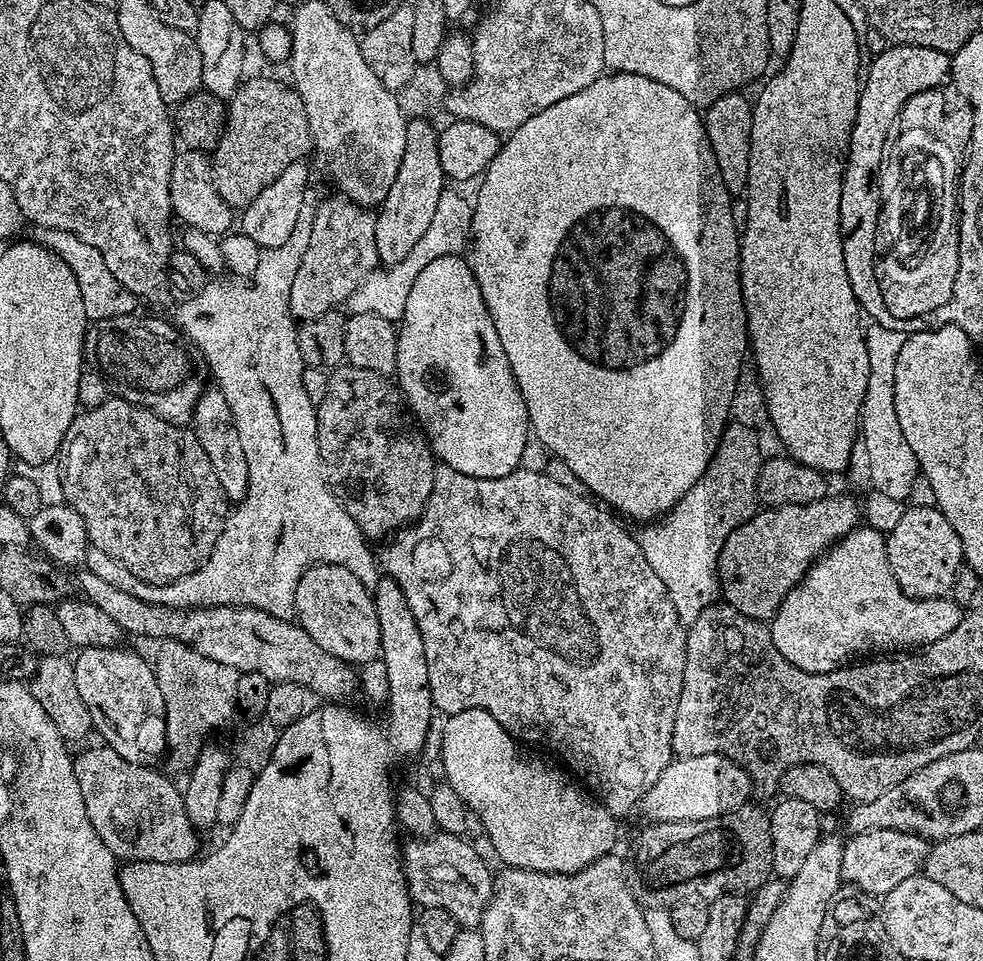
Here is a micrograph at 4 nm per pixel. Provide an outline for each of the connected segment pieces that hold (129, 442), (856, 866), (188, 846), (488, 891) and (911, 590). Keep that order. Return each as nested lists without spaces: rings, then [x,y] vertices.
[[[112,394],[109,395],[106,402],[102,402],[102,406],[77,411],[74,422],[70,422],[70,430],[66,430],[62,460],[63,456],[64,503],[76,511],[78,518],[82,518],[82,522],[86,522],[86,534],[91,547],[110,554],[110,558],[114,558],[114,562],[126,566],[126,570],[130,570],[130,574],[134,574],[147,584],[173,584],[176,580],[194,574],[208,561],[222,534],[224,524],[228,520],[230,501],[228,495],[222,490],[222,482],[218,482],[217,476],[214,475],[214,466],[210,466],[210,458],[206,458],[206,450],[202,450],[202,442],[198,442],[195,431],[191,427],[166,422],[162,418],[158,418],[158,414]]]
[[[870,830],[849,835],[844,840],[842,870],[840,875],[845,885],[867,892],[873,898],[883,898],[894,886],[906,882],[923,869],[930,844],[923,836],[902,830]]]
[[[107,746],[88,748],[72,761],[72,773],[82,786],[90,826],[106,842],[117,861],[170,862],[185,864],[197,855],[198,830],[190,822],[184,793],[152,766],[126,762]]]
[[[437,831],[428,839],[409,839],[402,848],[404,861],[404,877],[408,883],[408,894],[413,905],[420,908],[441,908],[450,914],[461,928],[476,928],[484,917],[486,906],[492,897],[493,869],[488,869],[488,864],[476,853],[474,845],[464,836],[455,836],[449,832]]]
[[[935,506],[929,508],[908,508],[896,520],[896,525],[886,532],[886,554],[890,562],[890,570],[902,586],[902,590],[907,596],[913,596],[921,600],[922,598],[938,598],[948,596],[954,586],[954,578],[960,573],[962,565],[965,563],[962,542],[958,534],[954,534],[954,526],[946,522],[946,514],[942,514]]]

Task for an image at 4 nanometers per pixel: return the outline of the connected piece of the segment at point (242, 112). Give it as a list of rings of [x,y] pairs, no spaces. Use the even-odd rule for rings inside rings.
[[[264,76],[248,78],[227,101],[228,121],[211,161],[214,184],[233,210],[249,208],[286,166],[304,160],[307,152],[313,151],[306,106],[295,88],[284,84]]]

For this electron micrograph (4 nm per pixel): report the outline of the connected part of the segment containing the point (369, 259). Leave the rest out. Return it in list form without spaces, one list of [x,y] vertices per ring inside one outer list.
[[[339,194],[316,204],[310,246],[306,246],[302,266],[294,274],[294,286],[290,286],[290,310],[297,321],[313,320],[339,309],[377,271],[380,259],[375,230],[375,215]]]

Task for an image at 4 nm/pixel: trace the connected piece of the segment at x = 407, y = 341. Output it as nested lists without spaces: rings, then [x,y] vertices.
[[[463,255],[434,258],[434,262],[414,278],[396,337],[398,362],[394,380],[428,437],[437,461],[445,468],[458,470],[458,474],[470,474],[470,478],[502,478],[521,467],[528,436],[530,440],[526,402],[522,390],[518,390],[514,370],[510,370],[510,358],[506,358],[506,350],[502,350],[498,330],[494,330],[494,318],[490,318],[471,263]]]

